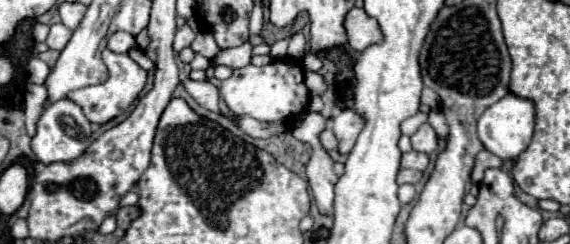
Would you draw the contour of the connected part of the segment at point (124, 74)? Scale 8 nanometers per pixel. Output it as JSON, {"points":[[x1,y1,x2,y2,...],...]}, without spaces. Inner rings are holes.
{"points":[[104,49,102,61,108,67,108,79,104,83,96,85,96,87,82,87,82,89,76,89,68,95,70,99,74,99,84,109,84,115,92,123,98,123,98,125,102,125,102,123,118,117,120,113,124,113,136,101,138,93,146,85,146,71,138,63,134,63,128,55,118,55,118,53]]}

